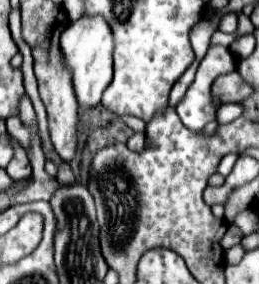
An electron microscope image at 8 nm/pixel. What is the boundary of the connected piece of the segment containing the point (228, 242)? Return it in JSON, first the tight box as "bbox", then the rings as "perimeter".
{"bbox":[221,225,243,249],"perimeter":[[[229,225],[229,229],[227,229],[225,237],[221,239],[221,245],[223,245],[223,249],[229,249],[229,247],[237,245],[237,243],[241,241],[241,237],[243,237],[243,233],[241,233],[241,231],[239,231],[235,225]]]}

